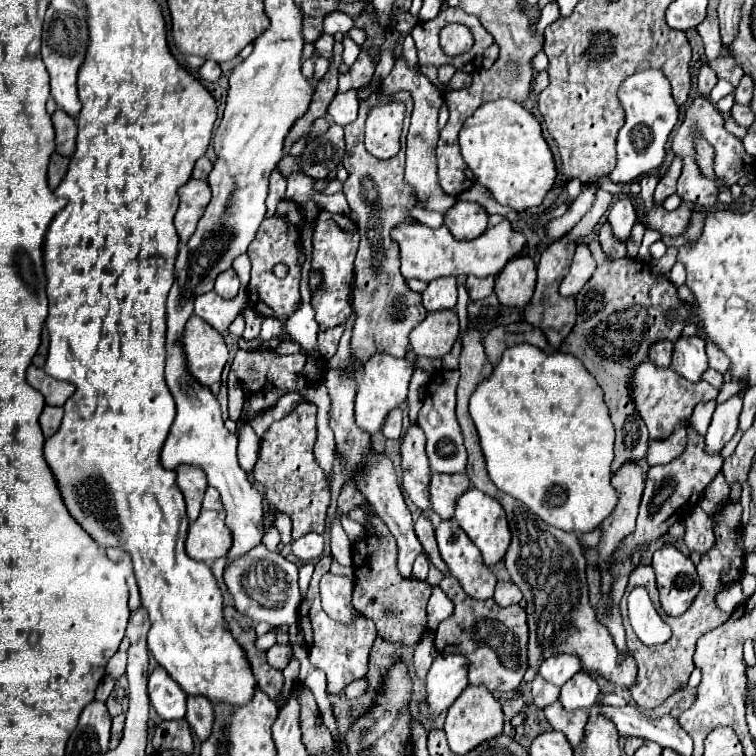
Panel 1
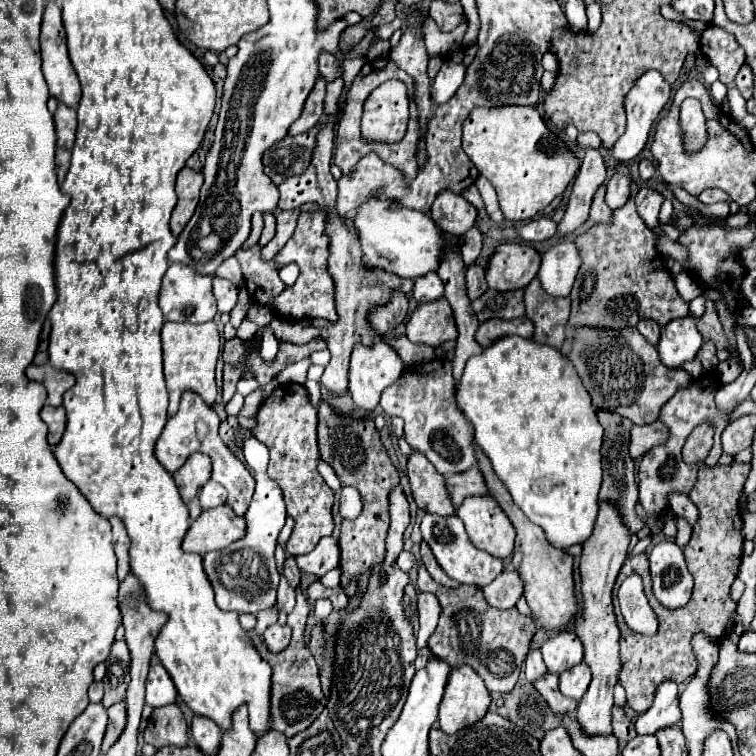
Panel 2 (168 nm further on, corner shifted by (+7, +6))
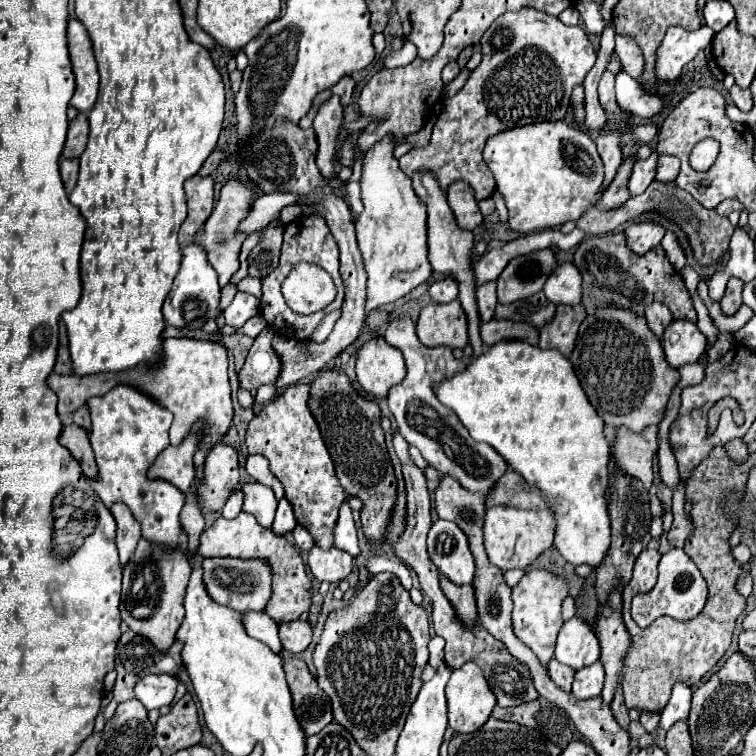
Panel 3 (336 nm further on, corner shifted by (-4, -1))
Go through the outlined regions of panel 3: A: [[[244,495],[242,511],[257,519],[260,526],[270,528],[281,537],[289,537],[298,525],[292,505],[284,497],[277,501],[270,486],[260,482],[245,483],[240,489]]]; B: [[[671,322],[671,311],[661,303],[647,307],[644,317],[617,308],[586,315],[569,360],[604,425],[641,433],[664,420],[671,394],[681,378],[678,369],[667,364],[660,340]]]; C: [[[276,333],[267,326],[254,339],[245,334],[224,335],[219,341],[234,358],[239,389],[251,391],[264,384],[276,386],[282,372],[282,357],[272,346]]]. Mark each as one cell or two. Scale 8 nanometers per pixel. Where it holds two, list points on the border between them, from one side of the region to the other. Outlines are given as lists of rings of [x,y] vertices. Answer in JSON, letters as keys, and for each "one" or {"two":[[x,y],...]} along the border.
{"A":{"two":[[278,501],[274,515],[270,528]]},"B":{"two":[[644,316],[649,329],[659,339]]},"C":{"two":[[254,339],[246,356],[238,372]]}}

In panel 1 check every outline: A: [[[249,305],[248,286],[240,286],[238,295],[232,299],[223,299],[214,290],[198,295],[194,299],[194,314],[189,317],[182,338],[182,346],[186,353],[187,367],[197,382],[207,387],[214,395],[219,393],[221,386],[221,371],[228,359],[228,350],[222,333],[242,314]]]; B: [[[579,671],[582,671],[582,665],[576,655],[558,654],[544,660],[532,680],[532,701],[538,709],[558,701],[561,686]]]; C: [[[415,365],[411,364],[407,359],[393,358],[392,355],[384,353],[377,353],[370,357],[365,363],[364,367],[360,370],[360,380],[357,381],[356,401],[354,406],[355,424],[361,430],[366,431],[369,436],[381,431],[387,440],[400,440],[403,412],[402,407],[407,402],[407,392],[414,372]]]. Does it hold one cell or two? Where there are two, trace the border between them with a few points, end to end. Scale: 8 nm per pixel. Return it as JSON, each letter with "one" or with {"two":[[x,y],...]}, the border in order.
{"A":{"two":[[194,314],[198,315],[221,334]]},"B":{"two":[[538,673],[549,682],[560,687]]},"C":{"two":[[401,408],[399,406],[395,407],[386,416],[381,430]]}}

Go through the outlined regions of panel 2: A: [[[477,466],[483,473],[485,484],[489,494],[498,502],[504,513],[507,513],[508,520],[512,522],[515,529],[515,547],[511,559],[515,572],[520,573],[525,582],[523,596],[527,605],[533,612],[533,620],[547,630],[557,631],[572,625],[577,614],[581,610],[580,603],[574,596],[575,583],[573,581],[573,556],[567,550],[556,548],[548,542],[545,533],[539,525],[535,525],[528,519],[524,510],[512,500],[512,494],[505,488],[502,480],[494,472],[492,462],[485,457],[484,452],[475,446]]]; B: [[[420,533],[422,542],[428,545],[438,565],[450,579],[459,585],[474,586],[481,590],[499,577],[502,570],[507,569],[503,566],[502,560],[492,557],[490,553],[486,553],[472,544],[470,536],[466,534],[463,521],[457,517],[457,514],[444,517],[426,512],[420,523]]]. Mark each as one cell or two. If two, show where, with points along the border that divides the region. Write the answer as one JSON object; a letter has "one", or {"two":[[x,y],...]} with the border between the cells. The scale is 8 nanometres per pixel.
{"A":"one","B":"one"}

